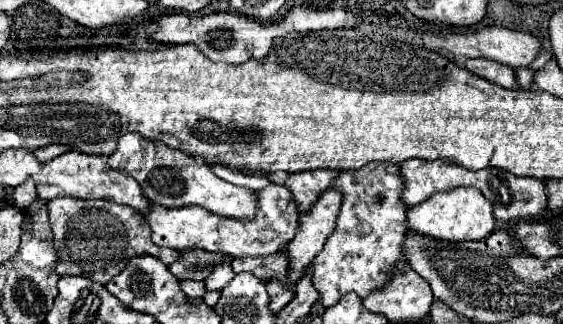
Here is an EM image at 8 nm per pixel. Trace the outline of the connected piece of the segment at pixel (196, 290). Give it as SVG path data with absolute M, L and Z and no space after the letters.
M181 280L179 286L181 286L183 294L187 294L189 298L203 298L203 294L207 292L205 284L203 282L195 282L195 280Z

